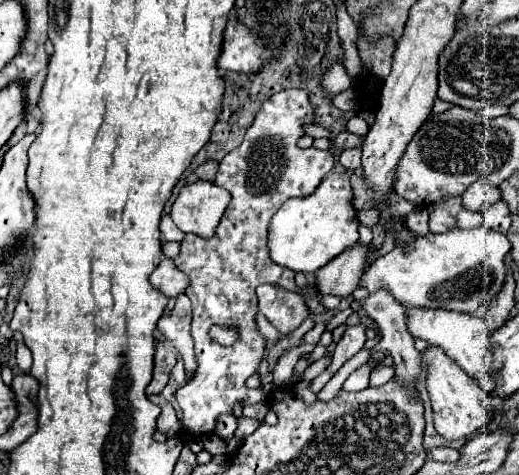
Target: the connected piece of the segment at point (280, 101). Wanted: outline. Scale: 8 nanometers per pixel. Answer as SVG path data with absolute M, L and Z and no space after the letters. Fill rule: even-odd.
M287 89L269 97L255 115L253 125L245 131L243 143L219 163L215 183L231 193L231 201L217 227L217 235L211 239L185 235L179 255L173 259L191 279L185 295L193 305L191 335L199 365L195 377L177 389L175 397L183 409L183 429L195 435L213 431L217 417L233 411L237 401L243 401L243 405L255 405L267 399L263 389L245 387L245 381L265 359L267 349L267 341L259 335L255 323L255 289L261 283L275 283L301 295L295 285L295 273L267 259L267 223L287 199L311 195L335 163L329 151L297 147L299 137L305 135L303 125L309 123L313 123L313 105L309 103L307 91ZM213 325L237 329L239 339L229 347L217 345L209 337Z

